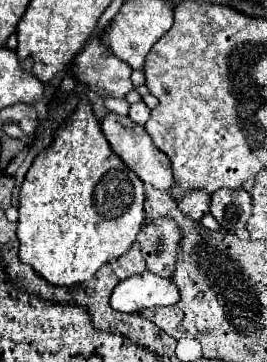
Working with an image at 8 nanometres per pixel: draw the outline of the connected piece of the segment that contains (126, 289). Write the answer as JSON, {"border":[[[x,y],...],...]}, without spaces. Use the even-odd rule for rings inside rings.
{"border":[[[144,271],[142,275],[132,275],[114,287],[110,307],[122,313],[138,313],[150,307],[174,305],[178,299],[180,291],[172,279]]]}

